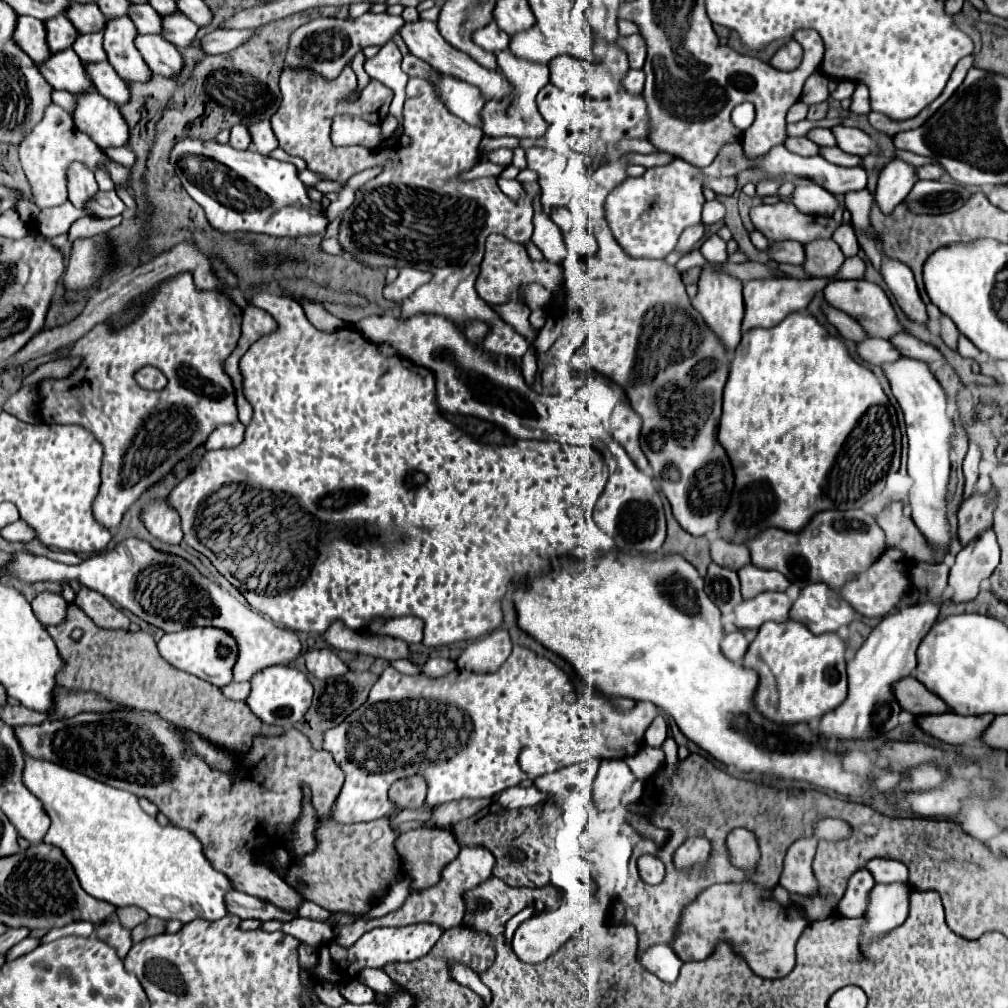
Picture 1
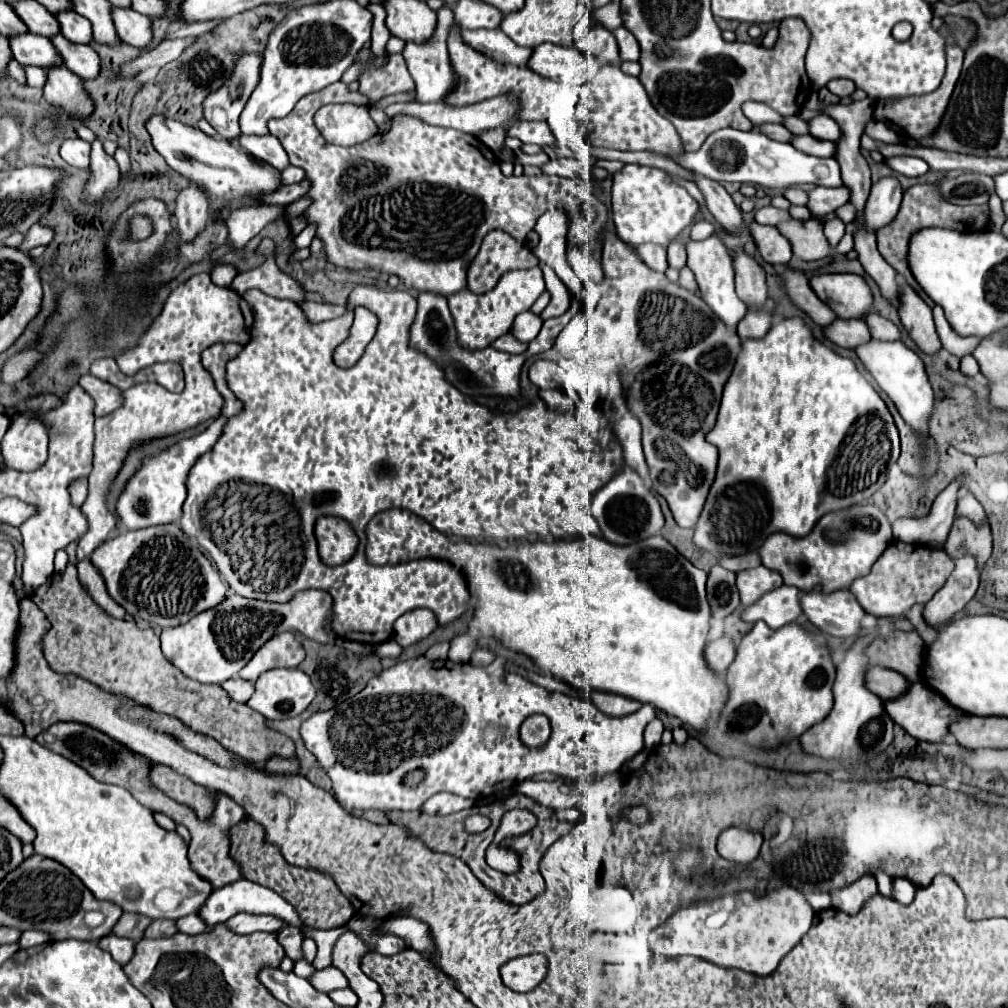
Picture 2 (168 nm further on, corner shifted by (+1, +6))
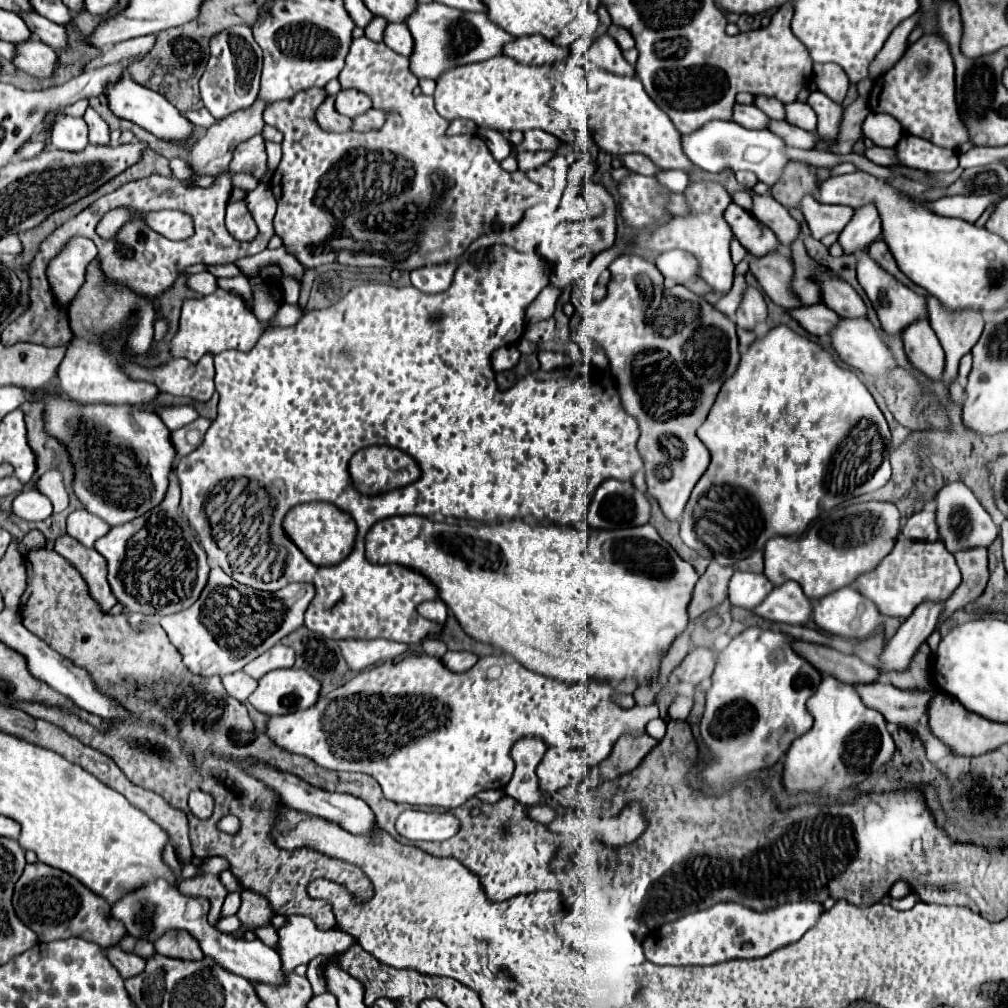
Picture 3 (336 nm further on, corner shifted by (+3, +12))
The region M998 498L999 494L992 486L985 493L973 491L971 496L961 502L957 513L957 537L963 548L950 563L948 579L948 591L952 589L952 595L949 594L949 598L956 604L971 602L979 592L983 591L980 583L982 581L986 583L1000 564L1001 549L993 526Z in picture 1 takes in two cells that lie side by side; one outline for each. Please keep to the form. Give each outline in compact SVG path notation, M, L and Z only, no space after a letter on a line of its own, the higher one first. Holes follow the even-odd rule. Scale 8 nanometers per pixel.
M992 486L985 493L973 491L971 496L961 502L957 513L957 537L962 546L979 536L988 526L993 526L998 498L999 494Z
M988 526L976 538L963 546L962 550L952 559L950 563L950 572L948 579L948 591L952 589L952 595L949 598L954 603L971 602L979 592L983 591L980 583L986 583L995 571L1001 560L1001 549L997 541L994 526Z

